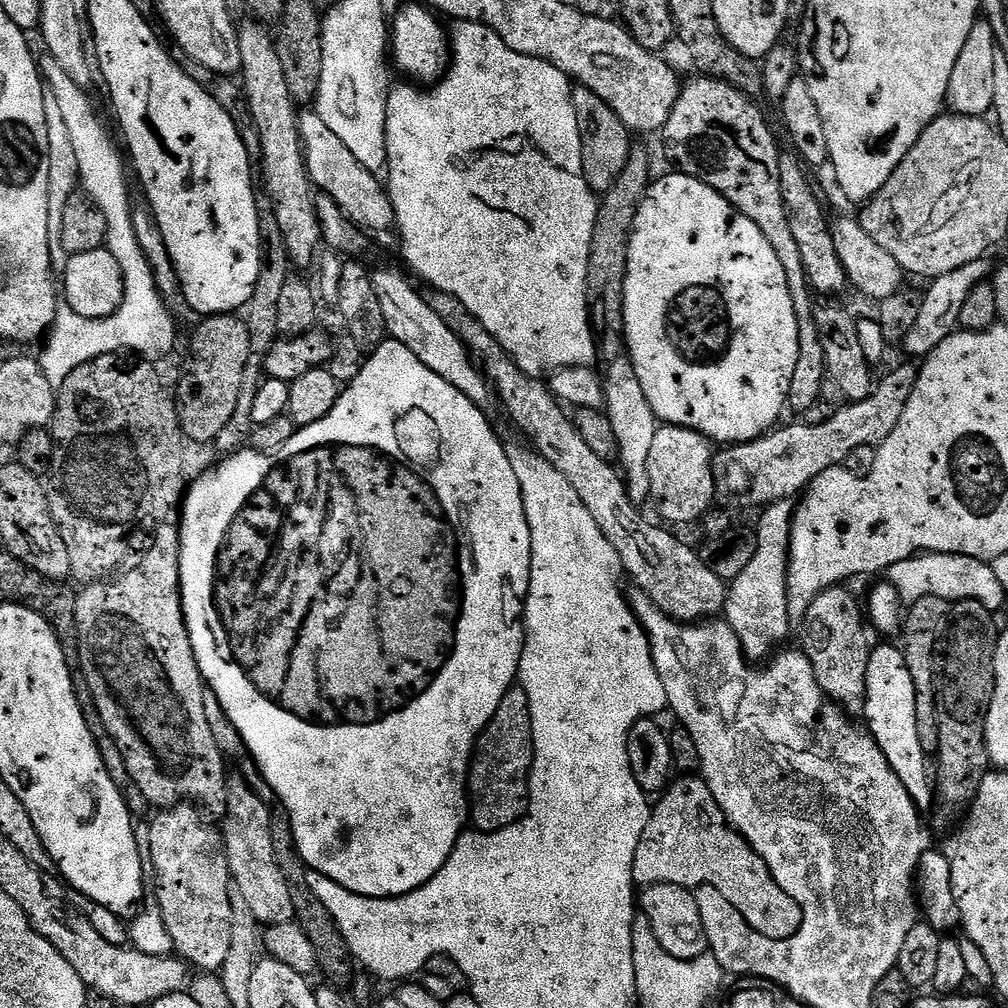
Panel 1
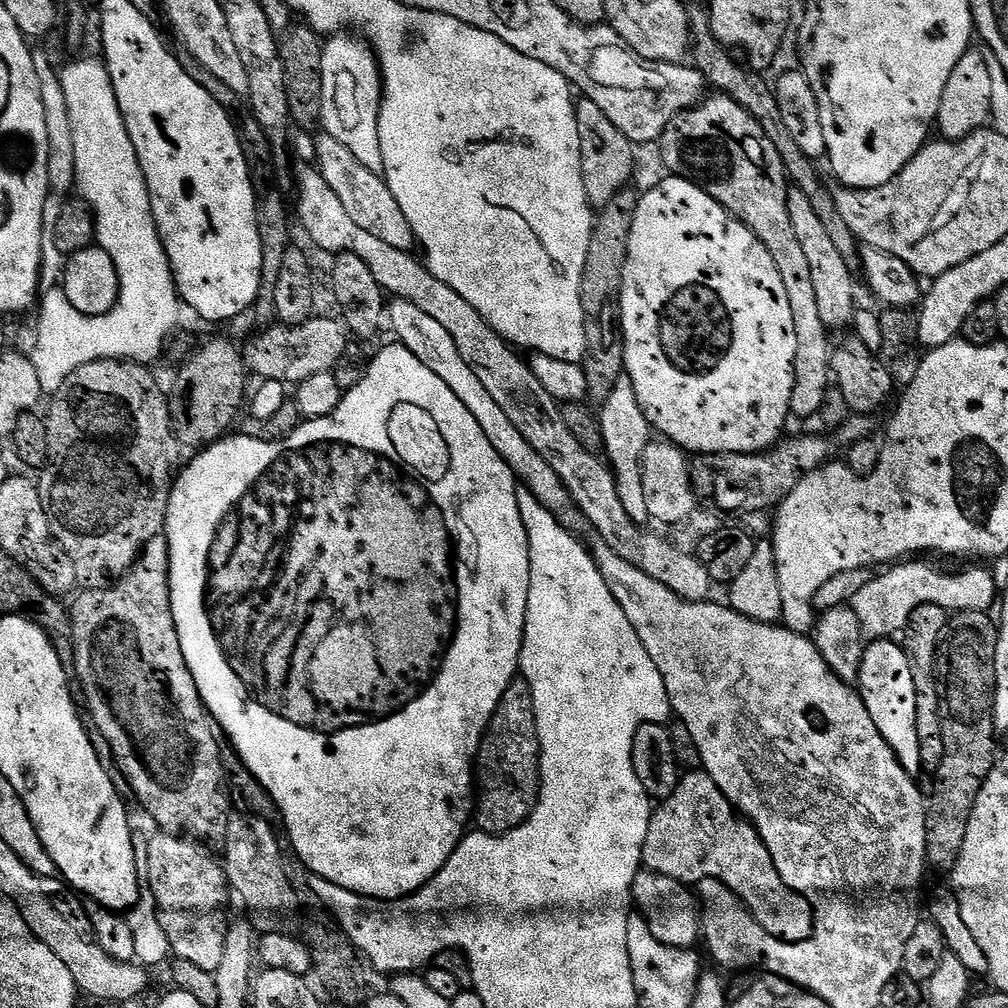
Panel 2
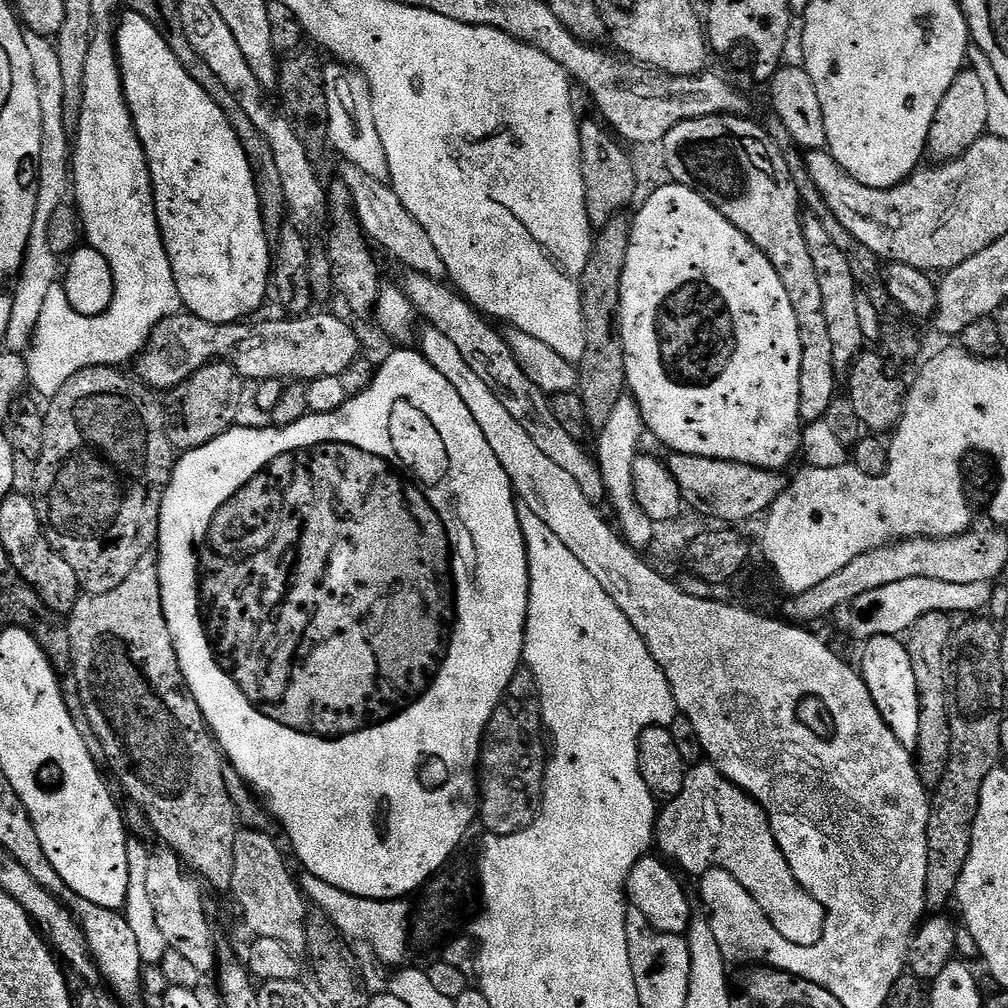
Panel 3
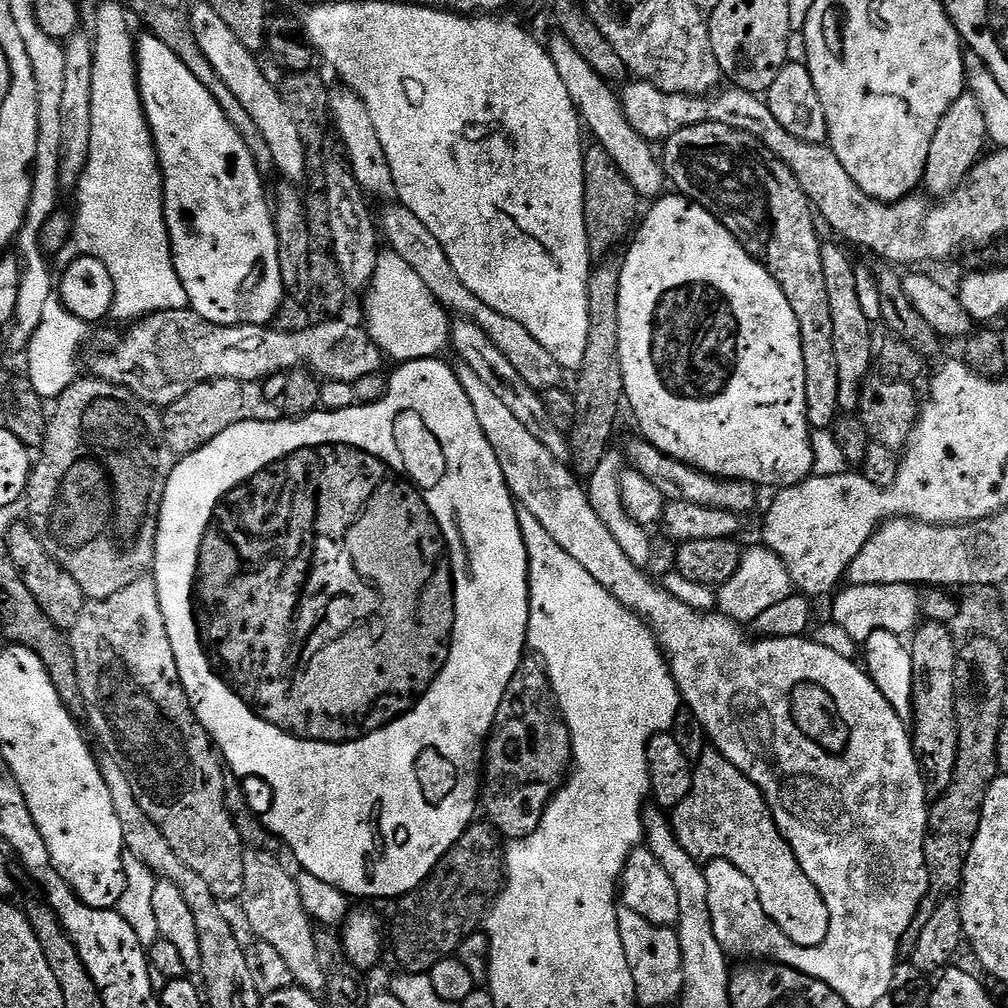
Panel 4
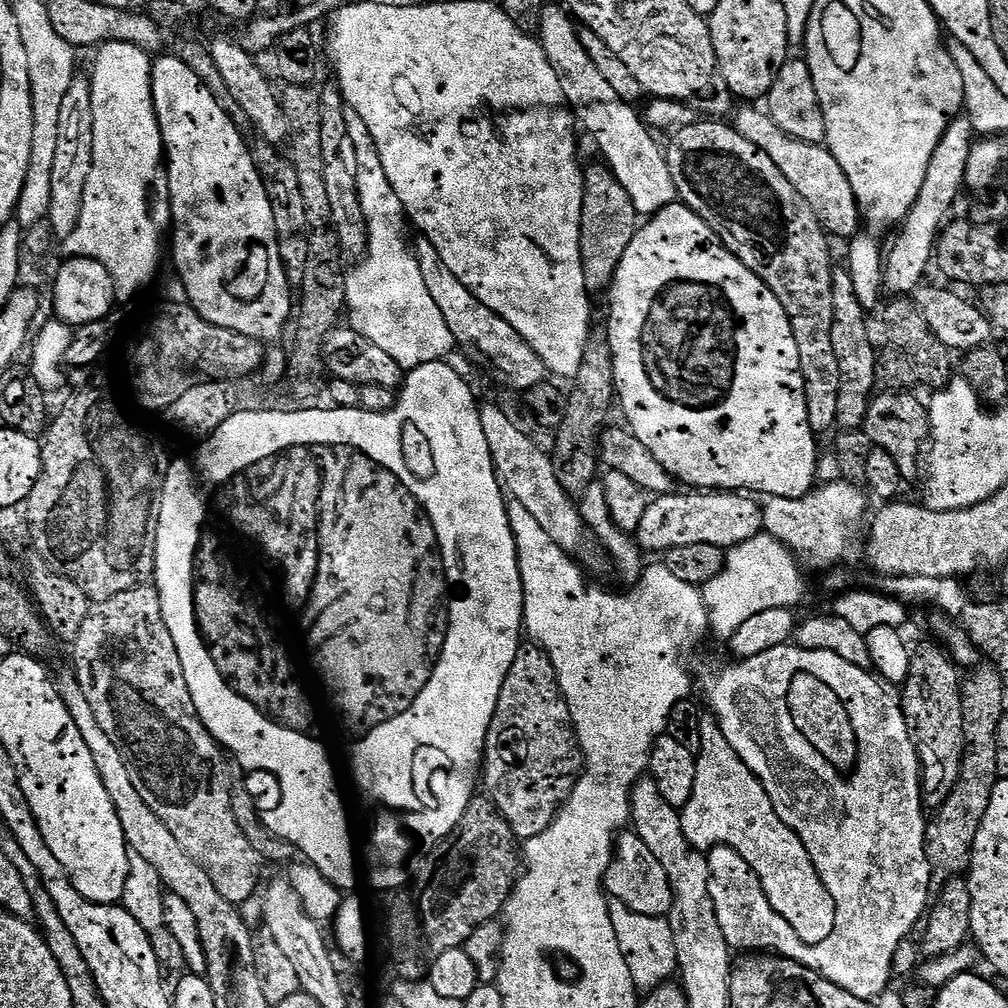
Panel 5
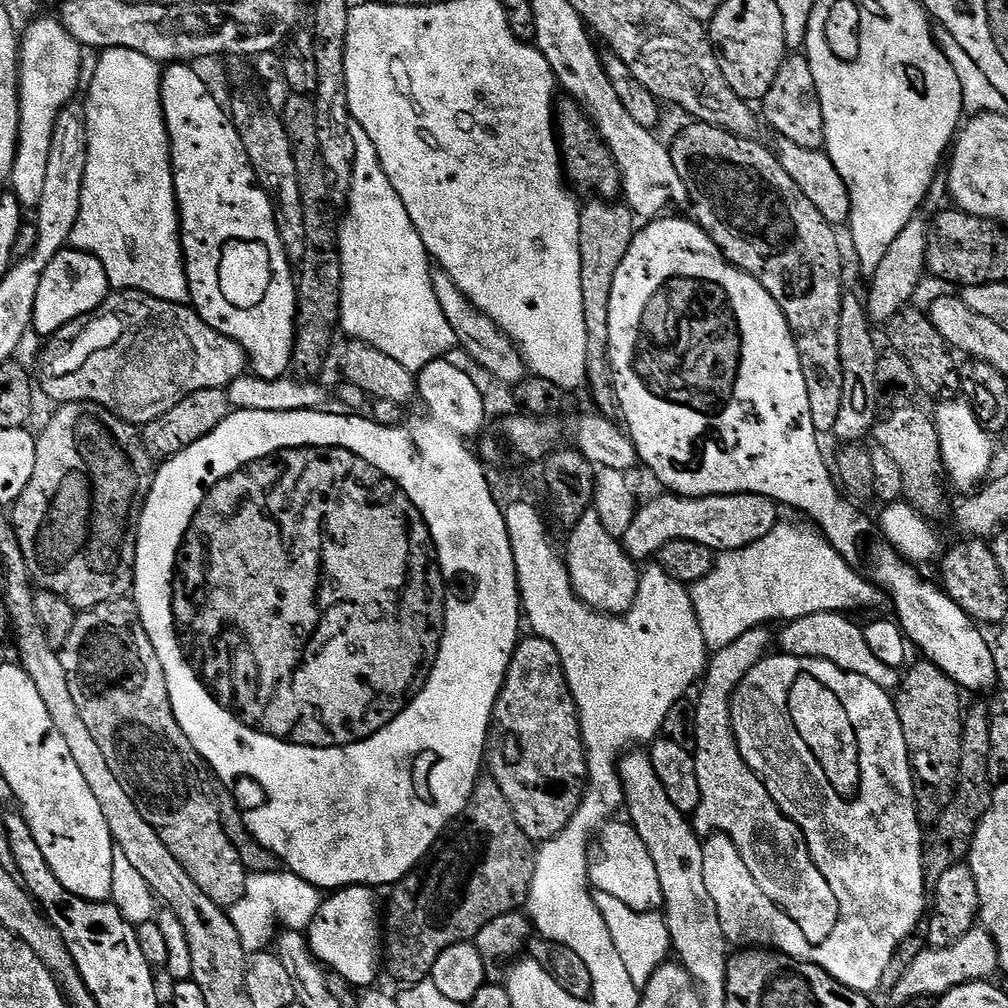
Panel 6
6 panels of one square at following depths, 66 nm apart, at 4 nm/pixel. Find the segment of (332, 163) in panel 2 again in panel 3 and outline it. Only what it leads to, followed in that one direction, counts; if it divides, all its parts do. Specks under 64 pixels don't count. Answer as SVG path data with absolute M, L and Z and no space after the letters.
M345 163L341 170L339 179L350 190L352 205L356 210L356 217L360 222L360 228L364 235L377 249L385 248L394 259L405 264L403 267L412 272L425 272L430 278L443 281L448 275L446 262L442 262L442 254L434 247L434 241L430 234L422 230L422 222L402 206L402 198L392 188L391 183L370 178L358 166Z

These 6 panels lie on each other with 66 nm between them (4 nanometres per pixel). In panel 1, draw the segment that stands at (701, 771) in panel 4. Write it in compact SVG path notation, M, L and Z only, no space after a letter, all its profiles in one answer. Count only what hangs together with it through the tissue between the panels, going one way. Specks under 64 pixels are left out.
M696 774L681 775L657 800L646 830L642 830L638 850L634 850L633 885L669 884L689 890L713 887L753 930L766 935L768 880L772 875L764 859L728 823L706 781Z

